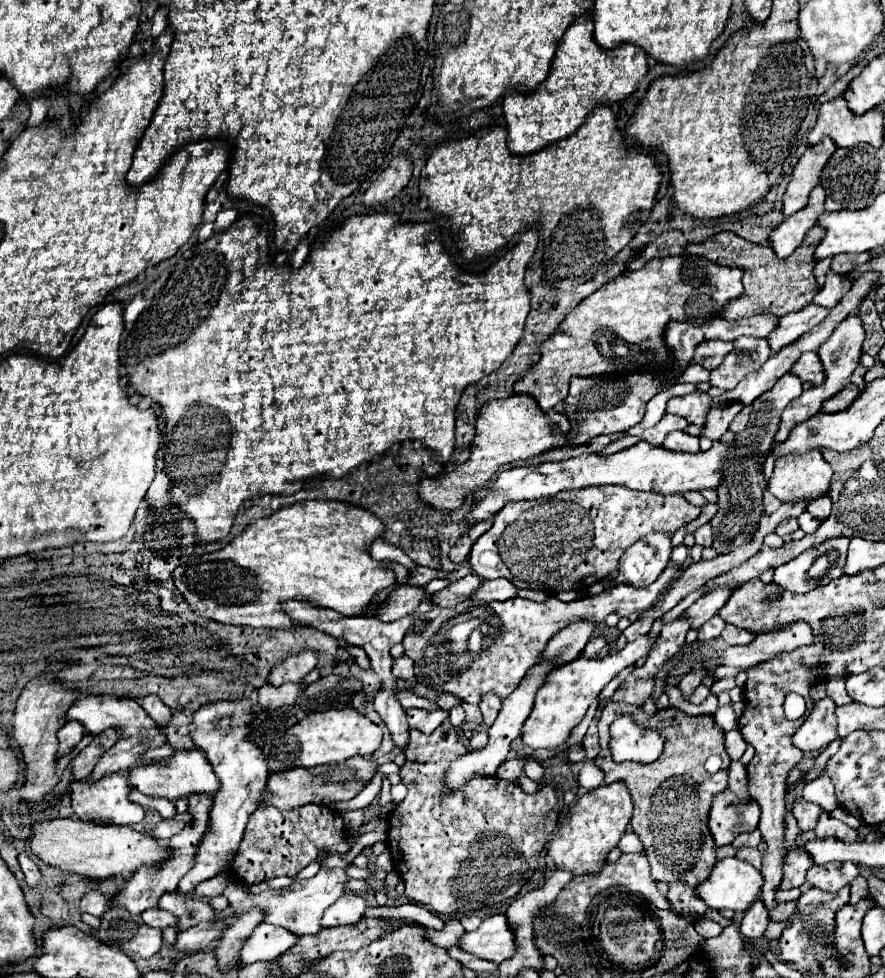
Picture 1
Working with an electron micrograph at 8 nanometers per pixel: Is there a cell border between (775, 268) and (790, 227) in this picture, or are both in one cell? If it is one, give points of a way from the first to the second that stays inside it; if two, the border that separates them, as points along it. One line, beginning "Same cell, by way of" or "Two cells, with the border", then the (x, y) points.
Two cells, with the border (768, 243), (780, 259), (787, 259), (802, 244), (806, 233), (817, 224)

